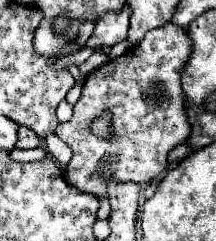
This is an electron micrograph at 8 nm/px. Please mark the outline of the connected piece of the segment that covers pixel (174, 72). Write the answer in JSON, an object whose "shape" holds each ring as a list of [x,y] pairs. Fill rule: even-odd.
{"shape":[[[168,23],[164,27],[158,27],[150,31],[136,47],[126,51],[122,57],[108,61],[108,65],[102,65],[100,69],[92,71],[82,89],[82,97],[74,105],[74,115],[68,123],[60,123],[56,129],[56,135],[72,147],[72,161],[66,167],[66,183],[82,193],[94,195],[98,201],[102,197],[108,197],[108,181],[118,183],[140,183],[146,185],[154,177],[162,175],[166,169],[166,155],[172,147],[178,143],[184,143],[190,135],[190,125],[184,115],[184,93],[180,87],[180,75],[178,71],[184,67],[190,55],[190,39],[186,35],[184,27],[178,27],[174,23]],[[104,113],[110,113],[112,117],[112,133],[108,139],[100,139],[90,131],[90,125]]]}

